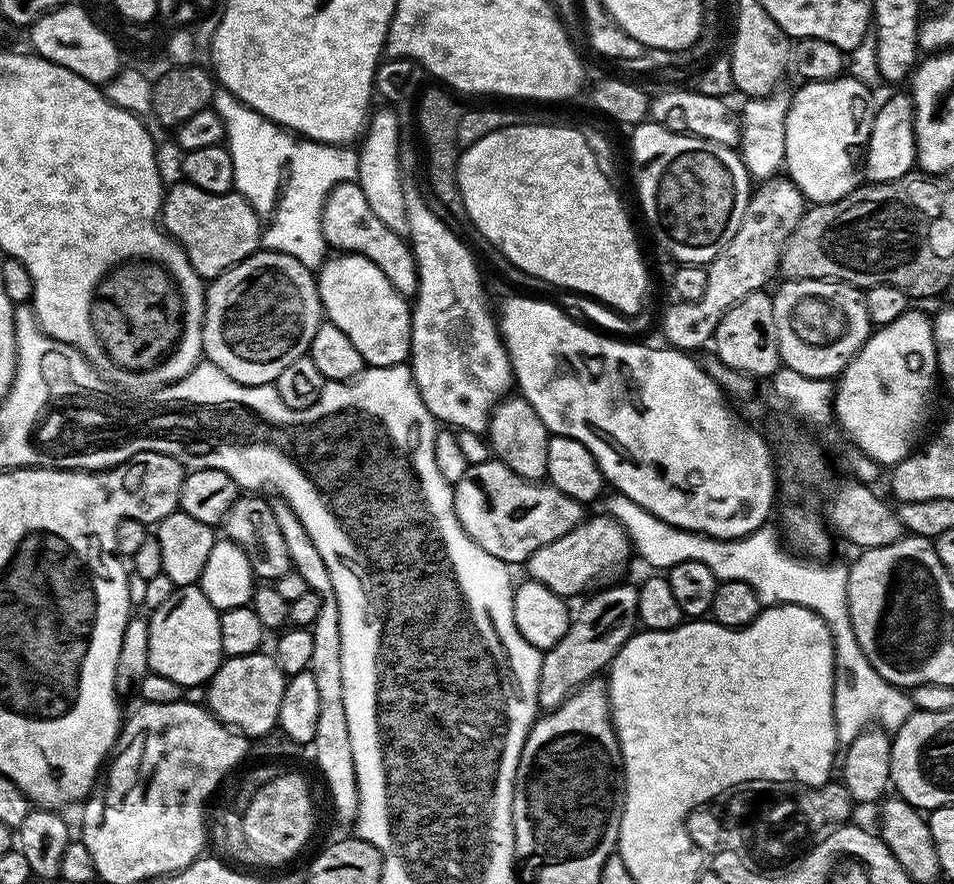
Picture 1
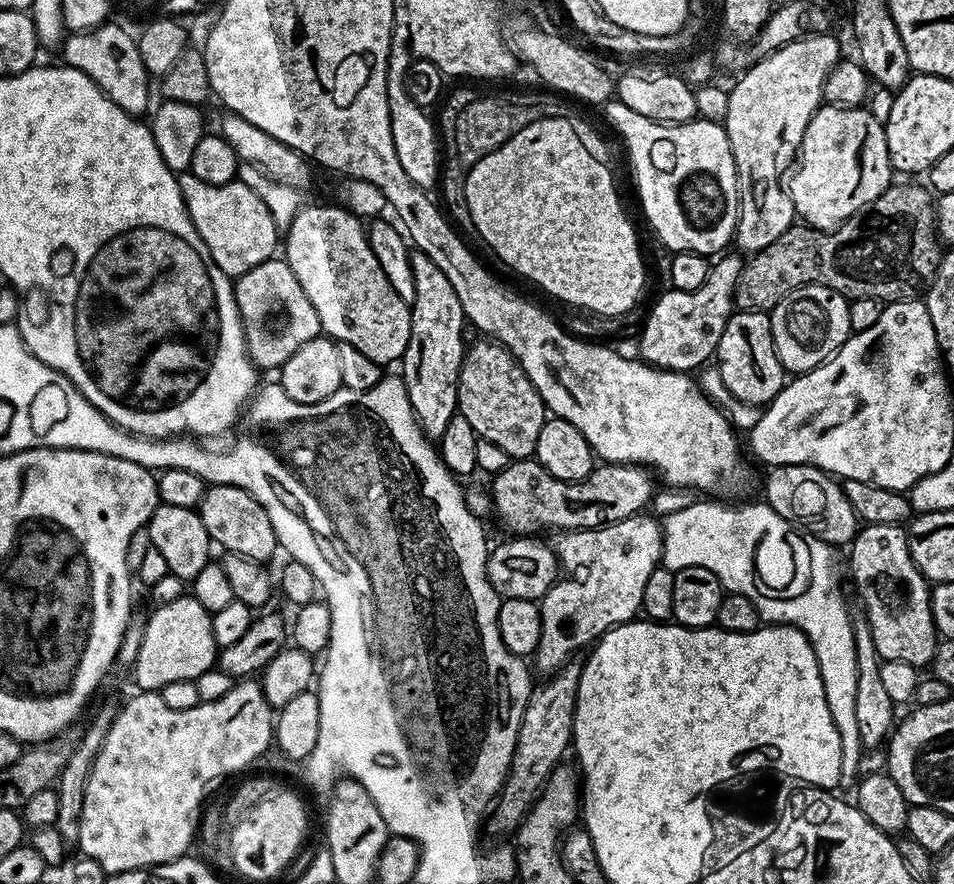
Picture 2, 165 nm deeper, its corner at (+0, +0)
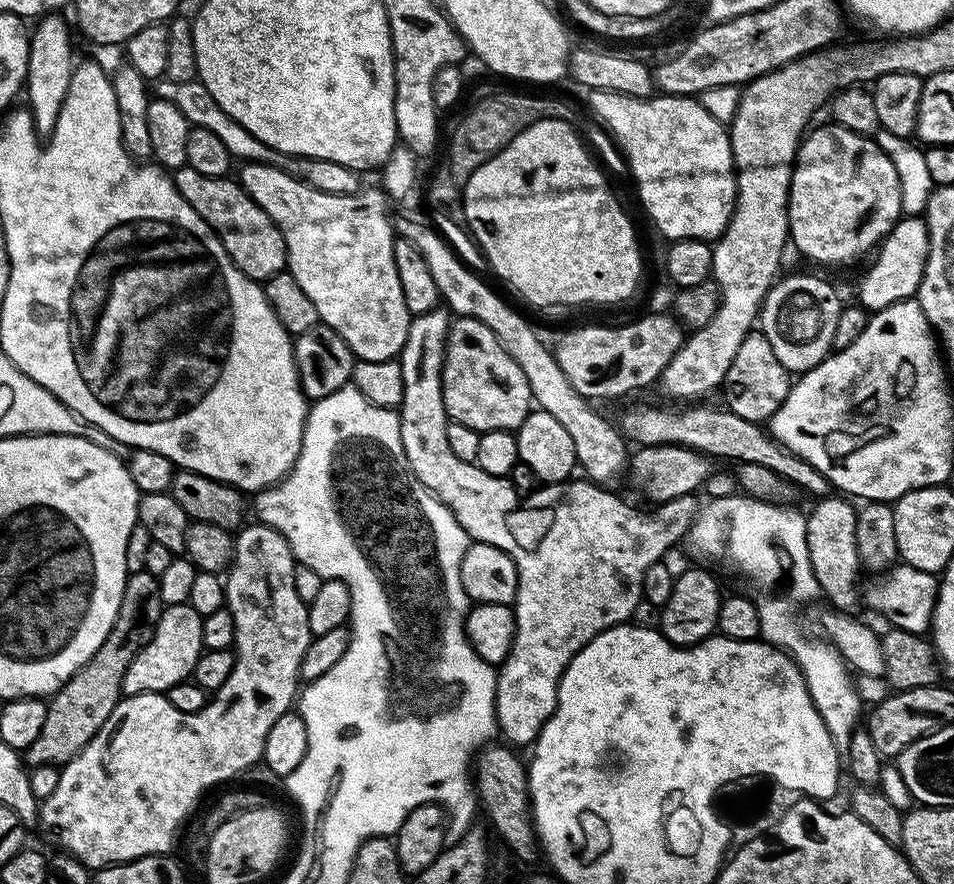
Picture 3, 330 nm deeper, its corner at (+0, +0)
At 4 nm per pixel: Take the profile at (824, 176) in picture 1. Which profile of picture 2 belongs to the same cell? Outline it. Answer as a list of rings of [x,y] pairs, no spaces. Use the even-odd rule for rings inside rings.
[[[821,106],[810,118],[810,126],[806,126],[806,134],[798,149],[798,163],[791,176],[790,195],[796,207],[797,217],[810,228],[818,228],[821,232],[832,231],[842,221],[849,220],[858,210],[874,202],[874,198],[881,196],[893,183],[894,169],[886,146],[883,123],[873,118],[871,111],[864,106],[859,108]]]

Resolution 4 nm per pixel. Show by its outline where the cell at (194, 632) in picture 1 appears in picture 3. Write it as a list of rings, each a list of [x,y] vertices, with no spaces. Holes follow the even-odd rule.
[[[188,603],[167,605],[158,622],[158,630],[154,630],[154,638],[146,642],[134,662],[130,662],[130,670],[126,670],[123,695],[133,696],[147,692],[164,694],[176,684],[185,683],[191,677],[201,652],[205,651],[202,642],[203,621],[204,617]]]

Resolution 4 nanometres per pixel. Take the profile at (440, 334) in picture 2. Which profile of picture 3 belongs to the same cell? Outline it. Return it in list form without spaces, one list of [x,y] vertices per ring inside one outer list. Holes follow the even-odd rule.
[[[440,306],[412,317],[404,348],[398,357],[404,387],[398,409],[402,450],[406,450],[408,465],[410,470],[414,470],[418,482],[422,482],[422,486],[429,488],[452,511],[462,530],[466,530],[475,543],[498,546],[498,550],[510,554],[518,570],[514,601],[516,633],[510,654],[499,665],[496,674],[496,726],[499,735],[509,745],[532,746],[540,737],[540,727],[554,714],[564,667],[599,632],[633,619],[632,611],[642,604],[642,578],[646,578],[646,570],[661,563],[668,548],[687,537],[696,520],[697,497],[690,495],[666,500],[659,505],[660,512],[648,513],[640,508],[631,508],[626,501],[608,492],[612,490],[607,487],[593,484],[587,478],[572,478],[565,483],[544,484],[537,487],[537,492],[520,500],[511,479],[491,476],[476,464],[462,462],[462,458],[452,453],[450,441],[446,439],[450,421],[442,398],[442,366],[449,323],[449,313]]]

